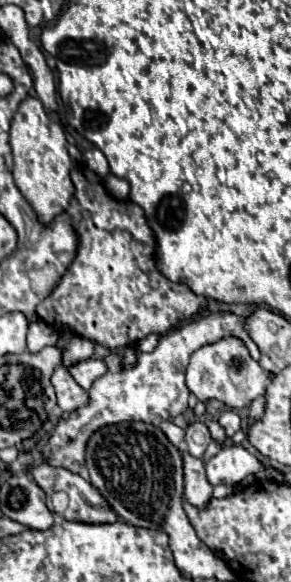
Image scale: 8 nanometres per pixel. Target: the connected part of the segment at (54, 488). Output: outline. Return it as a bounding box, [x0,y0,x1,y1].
[32,463,120,525]

